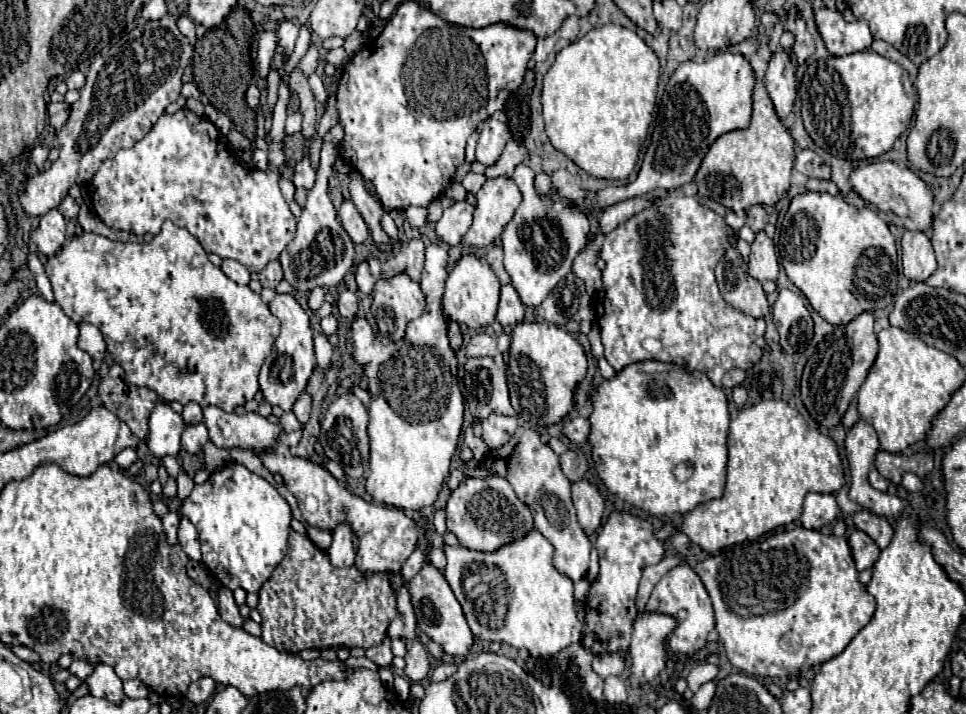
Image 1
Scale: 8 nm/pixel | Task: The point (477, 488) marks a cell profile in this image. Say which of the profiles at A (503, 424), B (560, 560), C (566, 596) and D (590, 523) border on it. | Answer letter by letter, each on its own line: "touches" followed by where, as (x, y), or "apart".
A: apart
B: touches (518, 498)
C: touches (499, 547)
D: apart

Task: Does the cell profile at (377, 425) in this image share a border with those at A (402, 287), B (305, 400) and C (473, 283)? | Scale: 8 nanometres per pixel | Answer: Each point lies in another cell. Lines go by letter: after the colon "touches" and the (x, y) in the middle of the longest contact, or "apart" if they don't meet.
A: touches (407, 325)
B: apart
C: touches (441, 298)

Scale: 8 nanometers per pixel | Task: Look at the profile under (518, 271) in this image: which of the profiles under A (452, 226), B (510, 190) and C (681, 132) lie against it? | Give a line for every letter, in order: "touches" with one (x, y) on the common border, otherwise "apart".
A: apart
B: touches (516, 208)
C: touches (580, 211)

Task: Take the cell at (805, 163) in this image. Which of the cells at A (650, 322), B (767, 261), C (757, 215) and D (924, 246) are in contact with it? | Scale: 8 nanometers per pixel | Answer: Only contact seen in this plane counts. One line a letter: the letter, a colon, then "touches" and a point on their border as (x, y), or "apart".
A: apart
B: apart
C: apart
D: apart

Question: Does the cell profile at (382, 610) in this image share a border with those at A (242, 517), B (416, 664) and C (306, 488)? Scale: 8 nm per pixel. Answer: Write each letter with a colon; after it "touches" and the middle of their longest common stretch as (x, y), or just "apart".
A: touches (280, 560)
B: apart
C: touches (371, 573)

